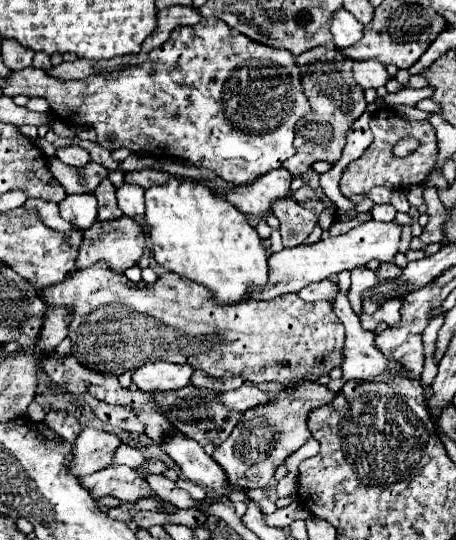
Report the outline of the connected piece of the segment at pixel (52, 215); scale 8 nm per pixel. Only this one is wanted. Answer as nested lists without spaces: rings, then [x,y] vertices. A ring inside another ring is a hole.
[[[27,200],[27,204],[25,204],[27,208],[37,208],[39,210],[39,216],[41,216],[41,222],[45,224],[45,226],[49,226],[49,228],[53,228],[53,230],[59,230],[59,232],[69,232],[73,226],[69,224],[69,222],[65,222],[65,220],[61,220],[61,216],[59,216],[59,208],[55,206],[55,204],[51,204],[51,202],[45,202],[45,200]]]

